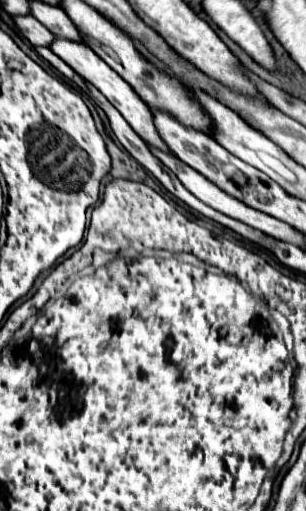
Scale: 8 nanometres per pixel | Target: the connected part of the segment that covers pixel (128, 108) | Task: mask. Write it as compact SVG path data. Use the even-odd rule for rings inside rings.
M55 38L49 46L61 60L65 60L79 76L83 76L87 82L91 82L99 92L105 94L105 98L109 98L109 102L121 112L121 116L129 122L129 126L149 144L159 146L161 150L171 152L167 146L163 146L163 142L159 142L159 136L155 134L155 126L151 126L151 114L147 114L147 106L143 106L143 100L135 94L135 90L113 70L109 68L89 46L81 44L81 42L73 42L73 40L65 40L65 38Z

